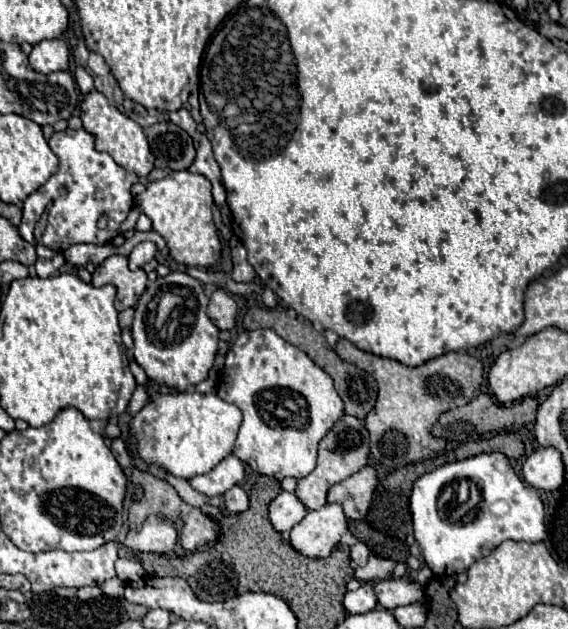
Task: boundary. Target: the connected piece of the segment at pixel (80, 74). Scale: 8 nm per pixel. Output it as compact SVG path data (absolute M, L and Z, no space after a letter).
M76 65L74 76L79 89L84 95L94 88L92 76L81 66Z

